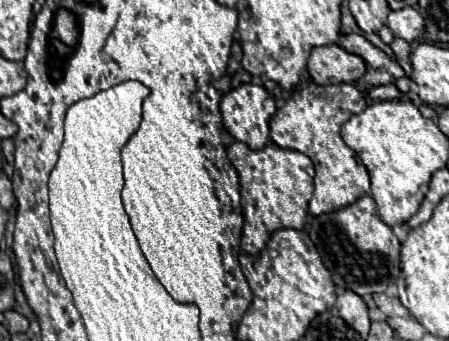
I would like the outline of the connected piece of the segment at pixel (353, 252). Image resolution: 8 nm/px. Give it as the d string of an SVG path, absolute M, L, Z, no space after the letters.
M368 195L344 209L312 217L308 235L314 241L326 269L332 273L334 283L342 289L350 289L358 295L384 293L386 287L400 275L400 241L378 217L376 203Z

